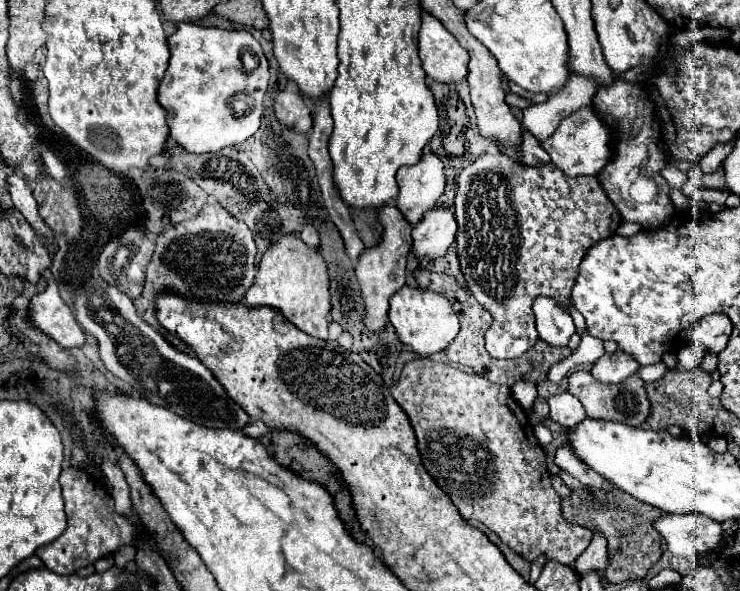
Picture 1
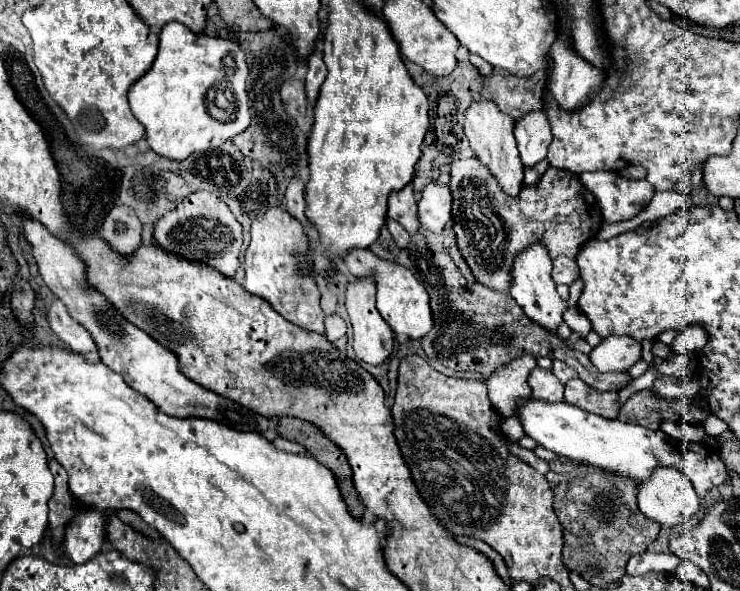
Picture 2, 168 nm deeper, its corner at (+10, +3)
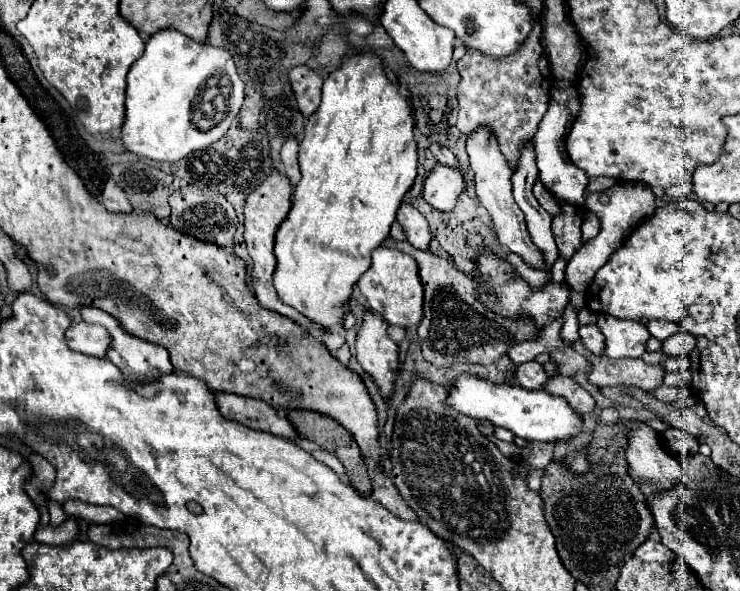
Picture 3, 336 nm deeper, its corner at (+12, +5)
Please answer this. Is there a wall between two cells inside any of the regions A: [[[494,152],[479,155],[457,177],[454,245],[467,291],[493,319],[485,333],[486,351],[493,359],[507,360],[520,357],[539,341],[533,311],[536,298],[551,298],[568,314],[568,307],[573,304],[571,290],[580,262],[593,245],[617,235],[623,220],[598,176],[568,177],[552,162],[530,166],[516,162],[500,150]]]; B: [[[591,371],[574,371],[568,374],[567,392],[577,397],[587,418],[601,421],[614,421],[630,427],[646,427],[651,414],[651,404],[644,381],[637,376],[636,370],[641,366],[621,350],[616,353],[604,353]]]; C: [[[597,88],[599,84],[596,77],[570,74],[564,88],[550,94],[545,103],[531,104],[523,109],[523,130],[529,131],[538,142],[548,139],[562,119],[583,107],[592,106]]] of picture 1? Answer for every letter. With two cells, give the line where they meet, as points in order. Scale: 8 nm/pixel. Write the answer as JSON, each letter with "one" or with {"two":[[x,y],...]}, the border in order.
{"A":"one","B":{"two":[[588,372],[604,383],[616,383],[631,374],[635,374]]},"C":"one"}

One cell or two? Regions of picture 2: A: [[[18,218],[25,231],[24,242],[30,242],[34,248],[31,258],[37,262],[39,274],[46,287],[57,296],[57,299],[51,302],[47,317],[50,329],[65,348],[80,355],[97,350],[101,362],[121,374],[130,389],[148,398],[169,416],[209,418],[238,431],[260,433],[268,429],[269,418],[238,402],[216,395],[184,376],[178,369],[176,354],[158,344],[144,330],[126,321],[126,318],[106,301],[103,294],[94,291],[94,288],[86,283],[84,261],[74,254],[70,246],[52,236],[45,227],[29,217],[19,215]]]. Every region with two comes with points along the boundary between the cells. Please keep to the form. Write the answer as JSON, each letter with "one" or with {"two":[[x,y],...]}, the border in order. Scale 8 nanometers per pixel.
{"A":{"two":[[57,299],[64,304],[69,313],[90,334],[97,349]]}}

